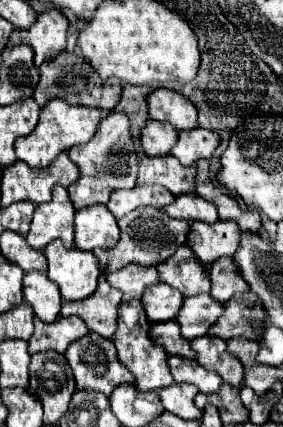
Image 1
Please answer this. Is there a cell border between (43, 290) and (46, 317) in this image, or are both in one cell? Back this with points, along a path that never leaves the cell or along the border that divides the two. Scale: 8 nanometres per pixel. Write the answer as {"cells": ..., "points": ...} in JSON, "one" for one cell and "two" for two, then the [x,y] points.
{"cells":"one","points":[[41,304]]}

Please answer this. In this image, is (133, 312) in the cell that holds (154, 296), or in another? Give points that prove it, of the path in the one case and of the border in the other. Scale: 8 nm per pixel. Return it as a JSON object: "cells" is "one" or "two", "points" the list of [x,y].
{"cells":"two","points":[[141,300],[141,303],[144,307],[144,314],[147,314],[147,319],[149,319],[150,323]]}

